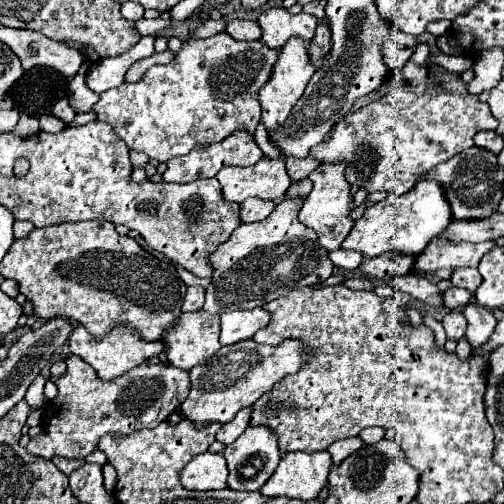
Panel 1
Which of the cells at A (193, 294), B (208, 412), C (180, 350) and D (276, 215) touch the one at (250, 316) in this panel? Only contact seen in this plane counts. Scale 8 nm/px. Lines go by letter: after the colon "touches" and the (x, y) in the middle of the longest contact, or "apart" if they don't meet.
A: apart
B: touches (236, 342)
C: touches (219, 331)
D: touches (240, 309)

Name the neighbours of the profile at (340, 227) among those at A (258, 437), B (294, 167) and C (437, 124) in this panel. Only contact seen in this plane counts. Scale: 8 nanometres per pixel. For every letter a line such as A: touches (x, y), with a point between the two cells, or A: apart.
A: apart
B: touches (312, 171)
C: touches (345, 168)

